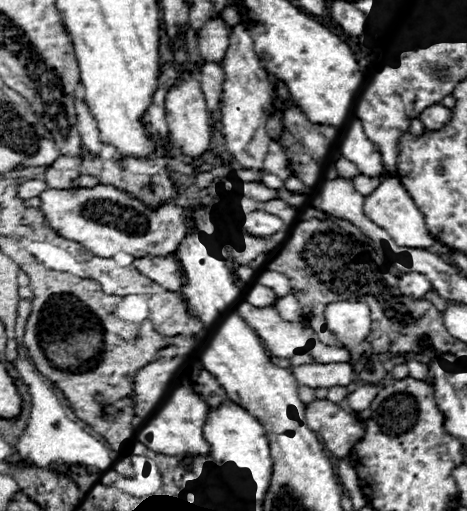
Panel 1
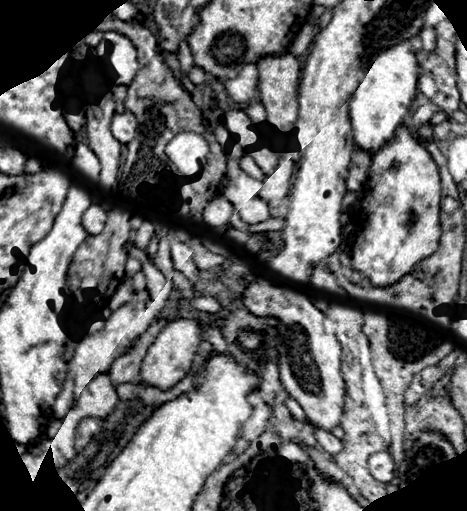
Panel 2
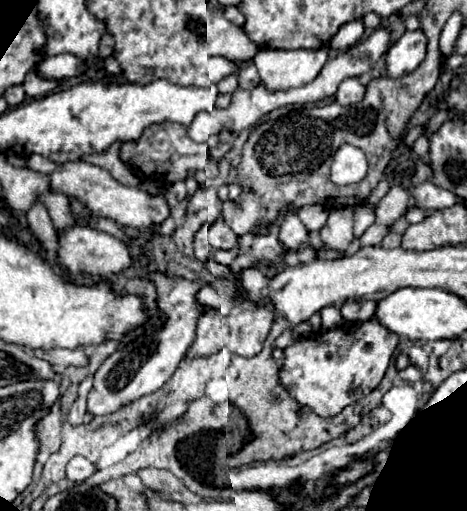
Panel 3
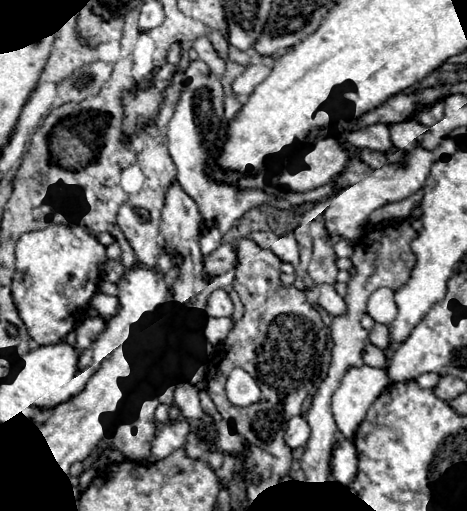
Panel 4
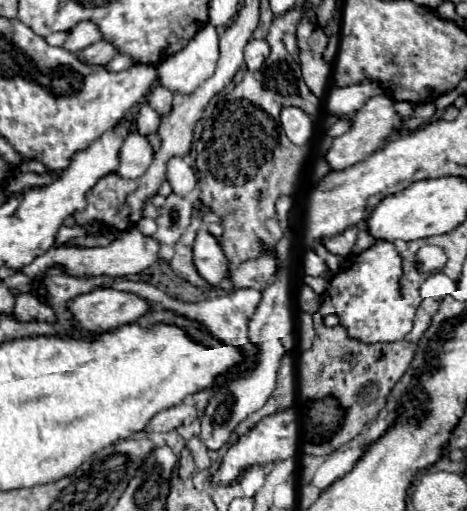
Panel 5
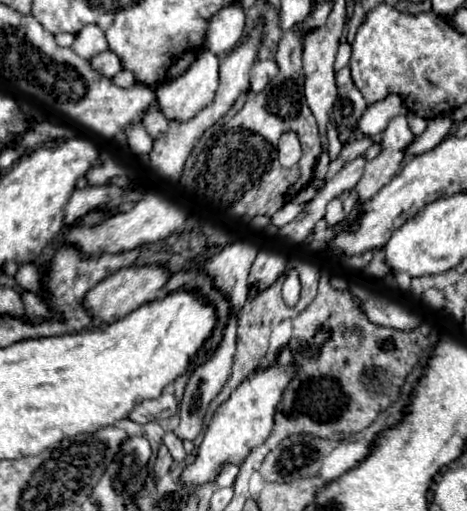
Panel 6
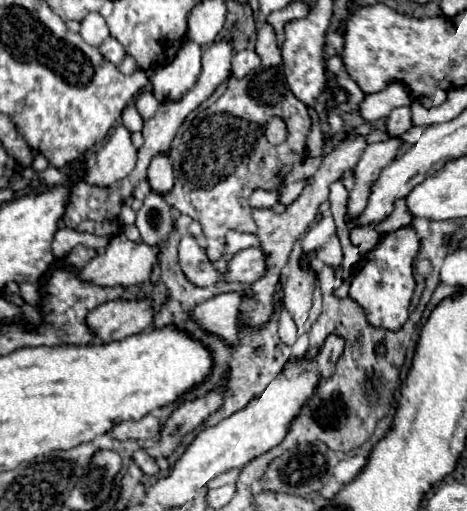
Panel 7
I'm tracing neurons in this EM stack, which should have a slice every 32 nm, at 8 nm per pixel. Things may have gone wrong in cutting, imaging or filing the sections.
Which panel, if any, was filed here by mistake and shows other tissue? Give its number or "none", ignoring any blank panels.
none

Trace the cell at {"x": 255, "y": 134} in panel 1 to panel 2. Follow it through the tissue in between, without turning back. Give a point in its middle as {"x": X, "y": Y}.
{"x": 97, "y": 358}

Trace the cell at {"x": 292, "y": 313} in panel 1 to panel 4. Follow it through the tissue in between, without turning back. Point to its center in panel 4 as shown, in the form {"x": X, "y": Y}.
{"x": 216, "y": 330}

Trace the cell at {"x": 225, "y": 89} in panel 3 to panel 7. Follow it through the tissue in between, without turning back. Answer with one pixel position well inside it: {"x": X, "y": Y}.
{"x": 132, "y": 120}

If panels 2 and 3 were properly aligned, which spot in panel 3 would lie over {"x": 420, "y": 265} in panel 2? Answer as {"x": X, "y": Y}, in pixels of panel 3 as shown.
{"x": 307, "y": 411}

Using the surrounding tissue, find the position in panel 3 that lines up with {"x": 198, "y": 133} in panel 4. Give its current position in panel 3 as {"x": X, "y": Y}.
{"x": 143, "y": 359}

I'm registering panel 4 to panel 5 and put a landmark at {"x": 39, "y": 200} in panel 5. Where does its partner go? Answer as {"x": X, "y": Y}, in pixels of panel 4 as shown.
{"x": 459, "y": 239}

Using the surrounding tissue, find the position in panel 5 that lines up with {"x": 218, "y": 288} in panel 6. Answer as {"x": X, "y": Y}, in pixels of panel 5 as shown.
{"x": 217, "y": 331}

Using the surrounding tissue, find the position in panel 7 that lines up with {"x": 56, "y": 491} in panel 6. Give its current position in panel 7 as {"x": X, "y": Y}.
{"x": 29, "y": 505}

